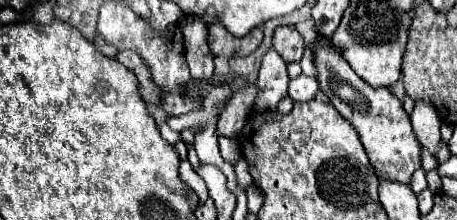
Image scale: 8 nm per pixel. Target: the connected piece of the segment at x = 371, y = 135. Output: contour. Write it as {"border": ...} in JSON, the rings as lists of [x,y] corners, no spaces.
{"border":[[[318,38],[314,52],[320,88],[336,106],[336,110],[356,128],[374,172],[384,180],[410,184],[414,170],[420,168],[422,146],[418,146],[418,138],[414,138],[410,116],[402,108],[402,102],[390,92],[390,88],[372,88],[370,84],[366,84],[348,66],[348,62],[344,62],[340,52],[336,52],[334,48],[330,50],[328,38]]]}

